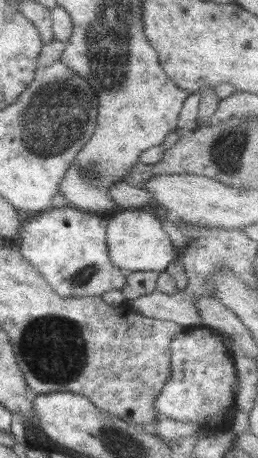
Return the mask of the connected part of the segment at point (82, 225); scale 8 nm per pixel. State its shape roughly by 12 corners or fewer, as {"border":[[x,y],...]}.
{"border":[[31,214],[19,250],[60,295],[121,290],[107,220]]}

